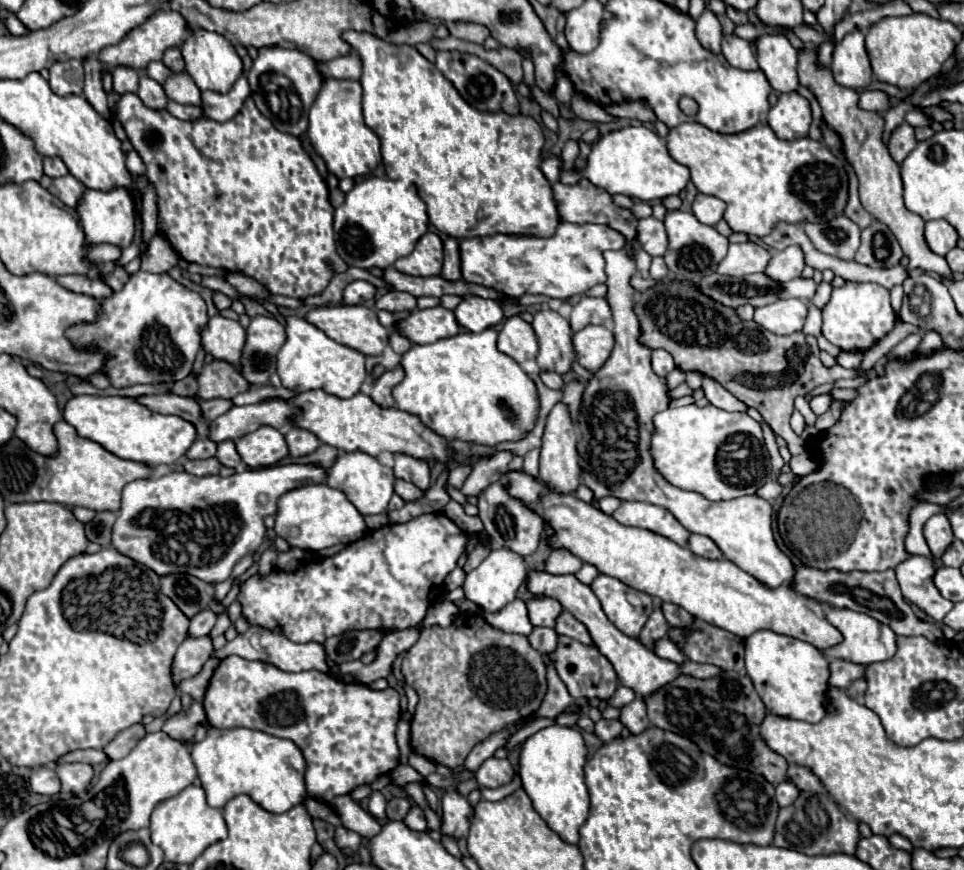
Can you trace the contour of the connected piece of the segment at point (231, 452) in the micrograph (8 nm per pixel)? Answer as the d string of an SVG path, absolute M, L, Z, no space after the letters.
M230 440L218 444L216 458L220 460L220 464L224 464L228 468L242 468L242 460L240 460L236 448L234 448L234 442L230 442Z

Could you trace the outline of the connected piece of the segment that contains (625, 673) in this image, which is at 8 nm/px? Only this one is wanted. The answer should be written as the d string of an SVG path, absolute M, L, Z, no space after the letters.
M530 570L528 578L526 578L526 586L534 596L550 596L556 598L566 612L570 612L572 616L576 616L588 630L590 636L596 644L596 648L610 660L610 664L614 666L620 684L632 688L636 694L640 696L648 696L652 692L656 692L658 688L662 688L664 684L668 684L670 680L674 680L678 674L692 674L696 678L714 678L718 674L722 674L722 668L712 666L712 664L696 664L686 660L682 666L670 662L670 660L662 660L658 658L654 652L646 650L636 638L630 638L626 634L622 634L604 614L598 598L594 596L594 592L590 590L590 586L582 584L574 574L564 574L564 576L556 576L550 574L546 570Z

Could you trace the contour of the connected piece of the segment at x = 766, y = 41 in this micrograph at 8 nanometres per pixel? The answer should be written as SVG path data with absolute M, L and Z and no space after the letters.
M762 34L754 38L758 64L776 92L792 92L798 88L796 62L798 52L784 34Z

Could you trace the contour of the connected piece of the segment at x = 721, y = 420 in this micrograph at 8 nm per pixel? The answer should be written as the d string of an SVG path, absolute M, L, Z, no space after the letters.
M682 406L654 414L650 452L654 468L666 482L692 490L708 500L732 500L756 494L772 472L762 428L744 412L726 412L716 406Z

